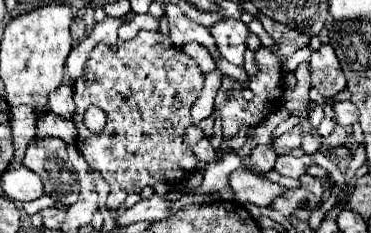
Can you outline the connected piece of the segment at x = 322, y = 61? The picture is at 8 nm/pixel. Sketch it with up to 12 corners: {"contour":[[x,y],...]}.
{"contour":[[331,45],[315,51],[311,87],[331,99],[347,79]]}

